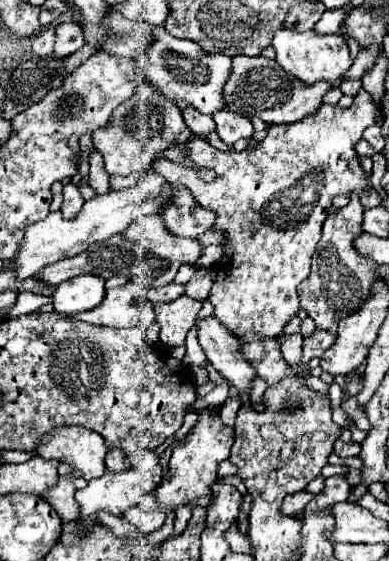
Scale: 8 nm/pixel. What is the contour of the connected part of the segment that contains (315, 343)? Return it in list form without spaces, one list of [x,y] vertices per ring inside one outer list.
[[[316,329],[312,335],[304,337],[304,355],[302,355],[302,361],[304,361],[304,367],[308,363],[308,349],[328,349],[332,343],[334,343],[334,335],[332,333],[326,333],[322,329]]]

